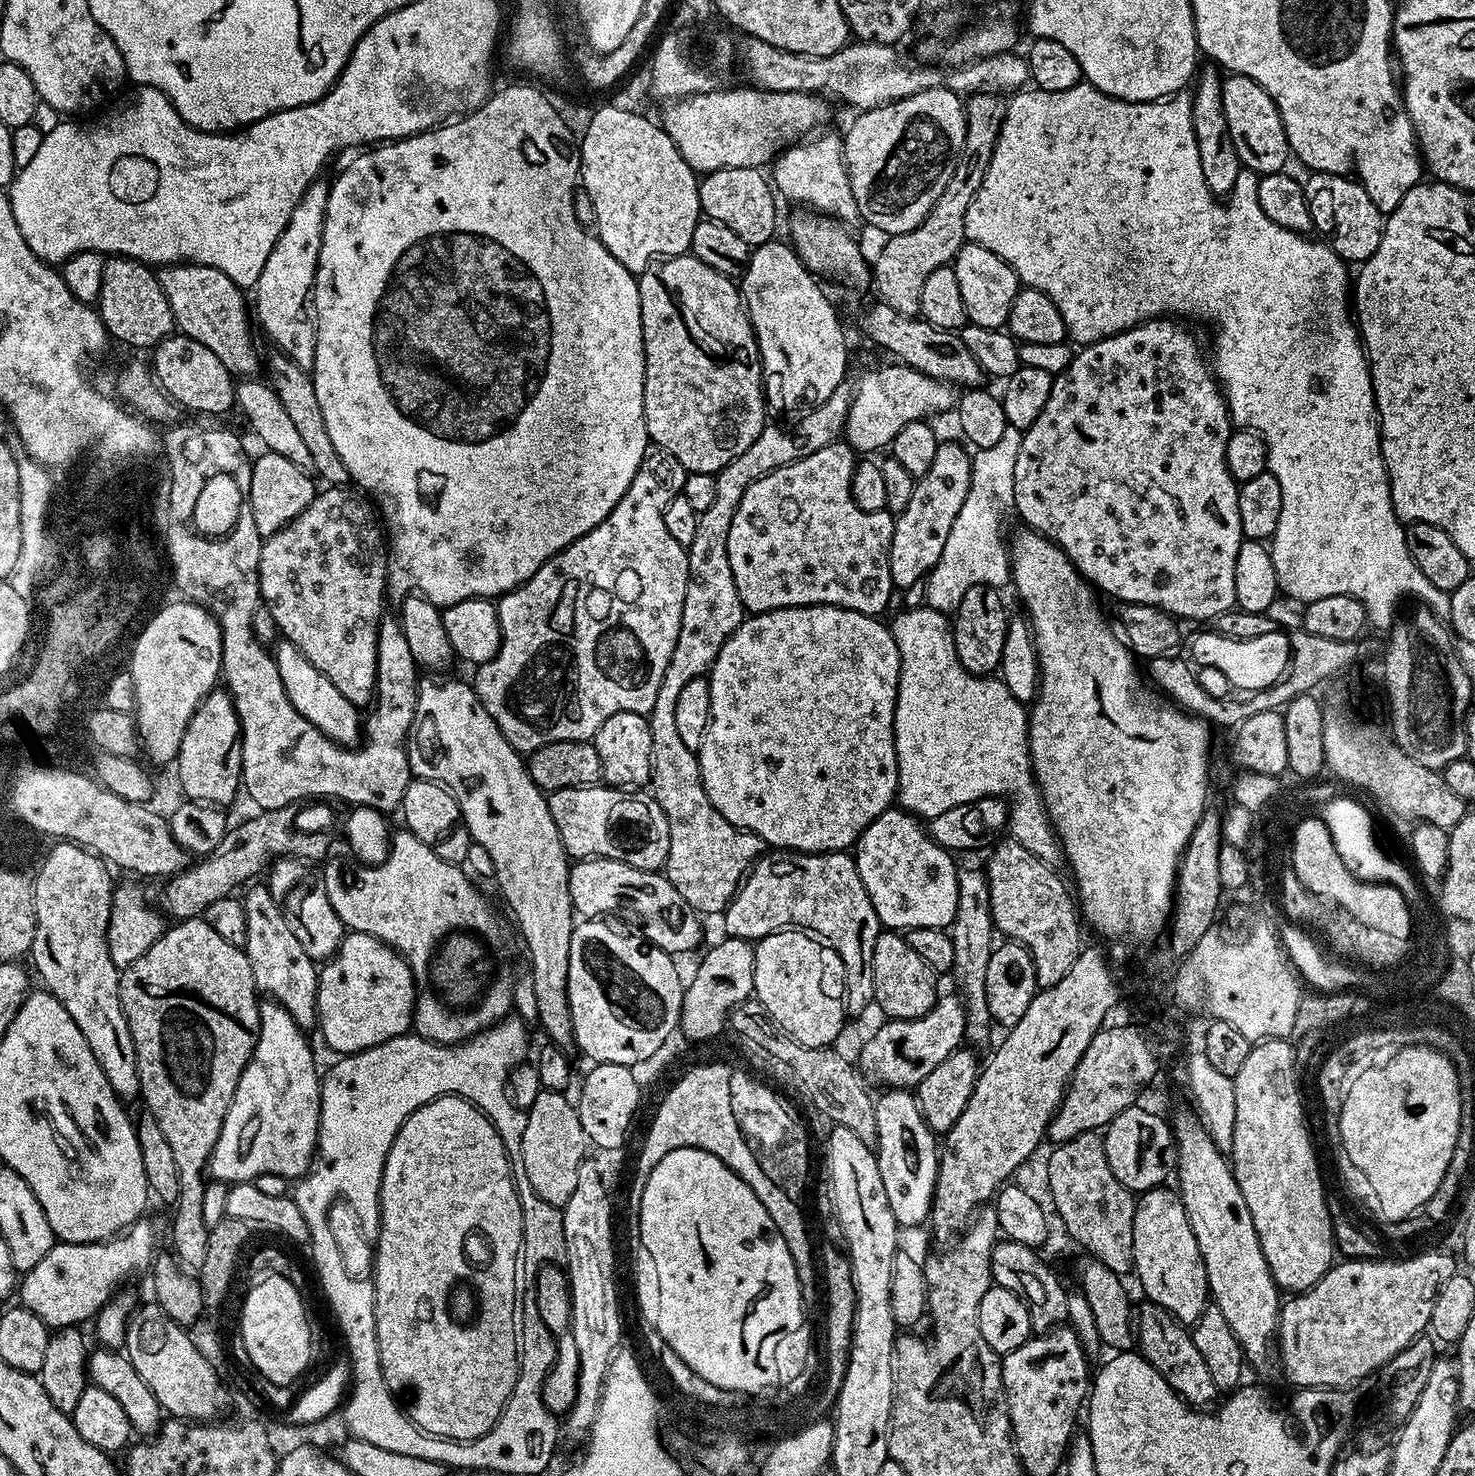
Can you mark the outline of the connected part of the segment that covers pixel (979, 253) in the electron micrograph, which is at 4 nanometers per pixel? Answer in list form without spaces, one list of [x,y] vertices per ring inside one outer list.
[[[966,242],[958,250],[951,265],[954,274],[958,274],[958,286],[962,293],[962,303],[966,305],[968,323],[1003,329],[1010,318],[1010,306],[1022,287],[1016,271],[998,254],[986,250],[986,246]]]

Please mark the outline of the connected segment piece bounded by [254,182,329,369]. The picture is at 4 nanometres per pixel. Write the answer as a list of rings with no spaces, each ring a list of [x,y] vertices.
[[[317,182],[304,192],[290,222],[286,222],[286,230],[282,230],[278,242],[274,242],[274,250],[270,250],[270,258],[266,258],[266,266],[262,266],[262,274],[254,289],[254,316],[258,324],[260,319],[265,334],[276,343],[279,351],[307,369],[311,369],[316,357],[316,321],[310,315],[309,304],[316,283],[328,190],[327,183]]]

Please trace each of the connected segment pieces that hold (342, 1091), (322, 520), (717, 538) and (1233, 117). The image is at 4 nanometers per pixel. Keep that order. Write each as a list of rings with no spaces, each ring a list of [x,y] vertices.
[[[512,1014],[503,1020],[496,1021],[491,1028],[487,1028],[485,1032],[478,1033],[477,1036],[473,1036],[470,1040],[464,1040],[460,1044],[435,1044],[429,1040],[424,1040],[421,1036],[415,1034],[405,1034],[394,1038],[390,1042],[382,1042],[378,1046],[373,1048],[367,1048],[361,1052],[354,1052],[345,1055],[332,1069],[329,1070],[328,1076],[323,1077],[320,1086],[320,1136],[316,1140],[316,1154],[312,1161],[312,1166],[309,1168],[305,1176],[300,1177],[294,1184],[294,1199],[298,1210],[302,1210],[302,1218],[309,1220],[309,1223],[316,1228],[324,1227],[326,1224],[326,1218],[328,1217],[329,1201],[332,1197],[336,1196],[336,1193],[343,1192],[344,1197],[348,1197],[351,1200],[351,1205],[354,1208],[354,1214],[358,1218],[360,1228],[364,1231],[364,1235],[369,1238],[374,1238],[380,1232],[380,1206],[378,1203],[378,1173],[384,1168],[386,1162],[386,1154],[390,1154],[390,1146],[394,1142],[394,1138],[398,1134],[398,1130],[402,1130],[402,1122],[406,1122],[406,1118],[410,1118],[410,1114],[414,1114],[414,1110],[418,1110],[426,1102],[431,1100],[437,1100],[439,1096],[460,1096],[463,1100],[468,1100],[474,1107],[480,1109],[483,1112],[485,1118],[491,1122],[494,1126],[494,1130],[498,1130],[498,1134],[502,1138],[502,1146],[506,1150],[508,1155],[508,1165],[512,1171],[512,1181],[516,1187],[516,1193],[518,1194],[518,1202],[522,1206],[522,1226],[524,1227],[524,1243],[522,1245],[522,1264],[529,1268],[529,1273],[536,1273],[539,1268],[545,1266],[555,1265],[557,1262],[563,1261],[568,1255],[566,1250],[566,1238],[564,1237],[564,1214],[559,1207],[548,1204],[543,1201],[542,1198],[536,1196],[534,1190],[531,1188],[530,1180],[526,1176],[526,1170],[523,1168],[523,1154],[520,1147],[522,1146],[523,1128],[526,1126],[527,1118],[525,1113],[521,1109],[517,1108],[513,1104],[513,1100],[509,1093],[509,1076],[512,1071],[515,1070],[517,1064],[525,1063],[526,1057],[524,1056],[528,1052],[528,1030],[529,1025],[524,1023],[517,1015]]]
[[[328,486],[317,491],[316,497],[298,514],[298,518],[290,521],[282,530],[267,537],[260,545],[260,598],[262,604],[269,608],[273,615],[279,635],[293,643],[294,646],[310,660],[310,665],[320,670],[330,678],[330,681],[357,706],[371,705],[376,695],[376,635],[380,622],[386,612],[385,588],[388,582],[388,549],[386,547],[386,532],[378,519],[377,509],[367,495],[361,494],[352,486]]]
[[[851,383],[840,384],[834,394],[830,394],[828,401],[822,405],[813,407],[800,420],[796,428],[795,440],[788,432],[783,432],[778,425],[772,422],[765,423],[762,434],[750,442],[747,450],[742,450],[734,462],[727,464],[721,472],[715,473],[716,485],[714,486],[714,502],[704,512],[698,515],[698,530],[694,533],[694,542],[688,547],[688,581],[686,582],[686,602],[682,606],[682,622],[678,630],[678,642],[674,642],[674,654],[670,654],[670,662],[666,666],[666,674],[662,674],[662,682],[658,686],[658,698],[654,698],[654,706],[647,713],[648,725],[650,726],[650,746],[652,747],[652,779],[650,781],[650,795],[652,799],[662,806],[662,814],[666,814],[666,823],[670,826],[670,854],[666,858],[662,872],[668,877],[668,881],[690,902],[695,912],[707,914],[707,912],[723,913],[728,903],[736,897],[736,892],[745,876],[748,875],[753,864],[765,855],[766,845],[764,839],[753,832],[745,832],[742,828],[735,828],[710,802],[706,790],[702,786],[702,774],[697,753],[682,742],[682,734],[678,734],[678,722],[674,719],[674,710],[678,710],[678,694],[682,694],[682,686],[694,678],[704,676],[711,669],[712,664],[718,658],[718,650],[738,630],[738,626],[746,618],[744,603],[740,600],[738,590],[734,586],[734,573],[730,571],[730,554],[726,550],[726,538],[730,538],[730,522],[734,522],[734,510],[738,510],[738,502],[742,502],[742,494],[758,482],[766,474],[794,462],[798,457],[806,454],[814,454],[814,450],[822,450],[822,446],[833,443],[843,433],[844,423],[848,417],[848,411],[852,405]]]
[[[1228,74],[1223,77],[1223,82],[1222,110],[1226,114],[1228,133],[1234,142],[1234,150],[1238,150],[1241,165],[1257,174],[1281,171],[1284,163],[1290,160],[1290,149],[1278,106],[1274,106],[1270,94],[1266,94],[1266,90],[1250,78]]]

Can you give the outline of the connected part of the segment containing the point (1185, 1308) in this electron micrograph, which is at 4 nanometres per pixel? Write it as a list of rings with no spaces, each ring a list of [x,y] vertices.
[[[1168,1186],[1139,1193],[1134,1214],[1134,1246],[1132,1247],[1134,1276],[1140,1279],[1151,1303],[1162,1306],[1175,1320],[1185,1326],[1195,1324],[1210,1304],[1208,1275],[1186,1218],[1184,1203]]]

